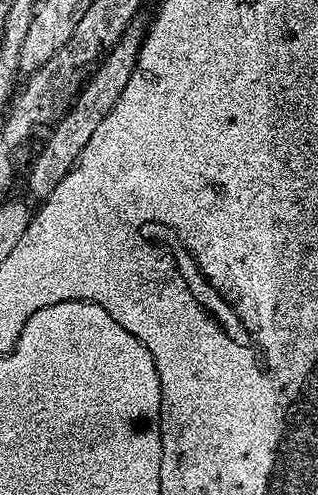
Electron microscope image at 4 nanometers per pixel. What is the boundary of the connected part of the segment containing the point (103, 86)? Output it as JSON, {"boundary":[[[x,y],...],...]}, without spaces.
{"boundary":[[[138,23],[129,25],[122,34],[122,40],[106,50],[100,64],[93,70],[95,73],[87,79],[86,86],[82,90],[81,88],[77,90],[68,108],[53,122],[54,130],[31,163],[30,174],[26,177],[27,187],[38,196],[38,199],[49,197],[50,192],[60,183],[60,179],[64,179],[64,175],[68,175],[68,171],[74,168],[80,151],[84,149],[84,143],[88,143],[92,131],[96,131],[104,115],[108,115],[108,111],[116,107],[116,99],[120,99],[120,91],[128,87],[128,79],[138,62],[138,53],[142,50],[144,29],[140,25]]]}

